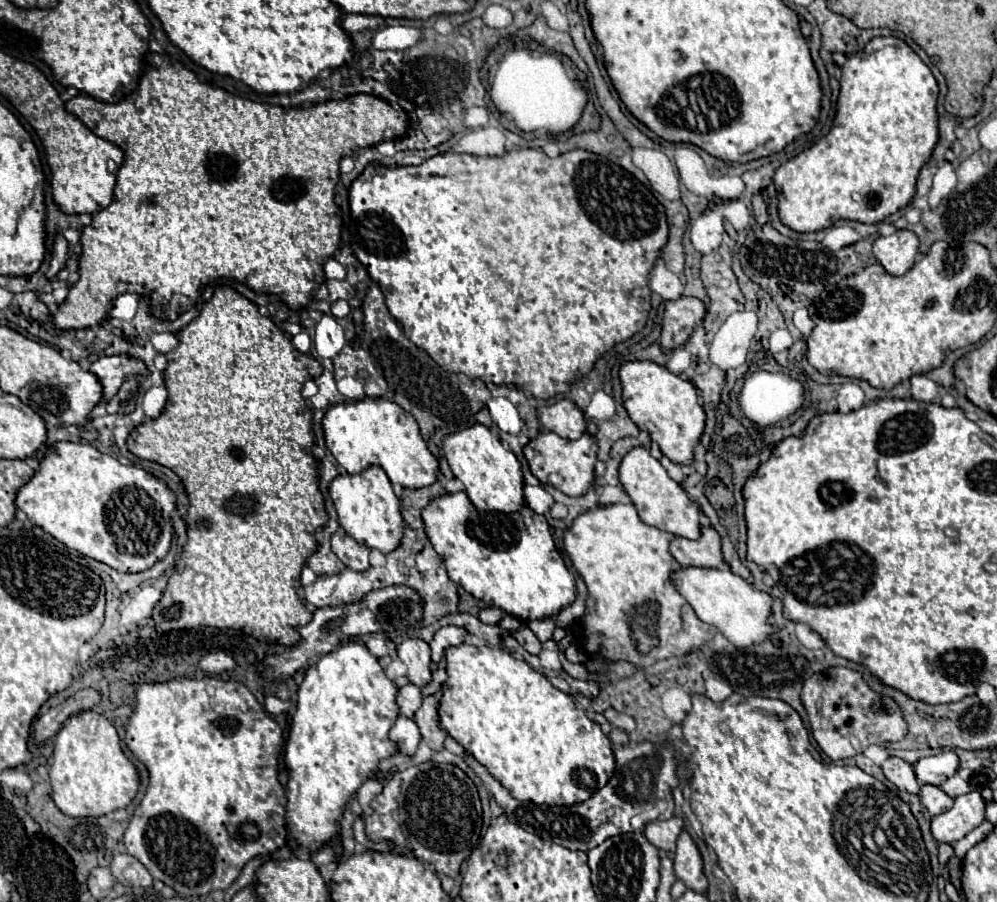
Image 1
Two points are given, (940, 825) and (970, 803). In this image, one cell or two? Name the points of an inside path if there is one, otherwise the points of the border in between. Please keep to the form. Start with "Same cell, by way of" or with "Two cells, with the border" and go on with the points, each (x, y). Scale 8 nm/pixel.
Same cell, by way of (955, 811)

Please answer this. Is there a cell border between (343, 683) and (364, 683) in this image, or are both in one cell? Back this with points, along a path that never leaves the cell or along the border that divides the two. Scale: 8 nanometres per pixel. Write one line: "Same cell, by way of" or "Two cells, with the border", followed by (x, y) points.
Same cell, by way of (346, 680)

